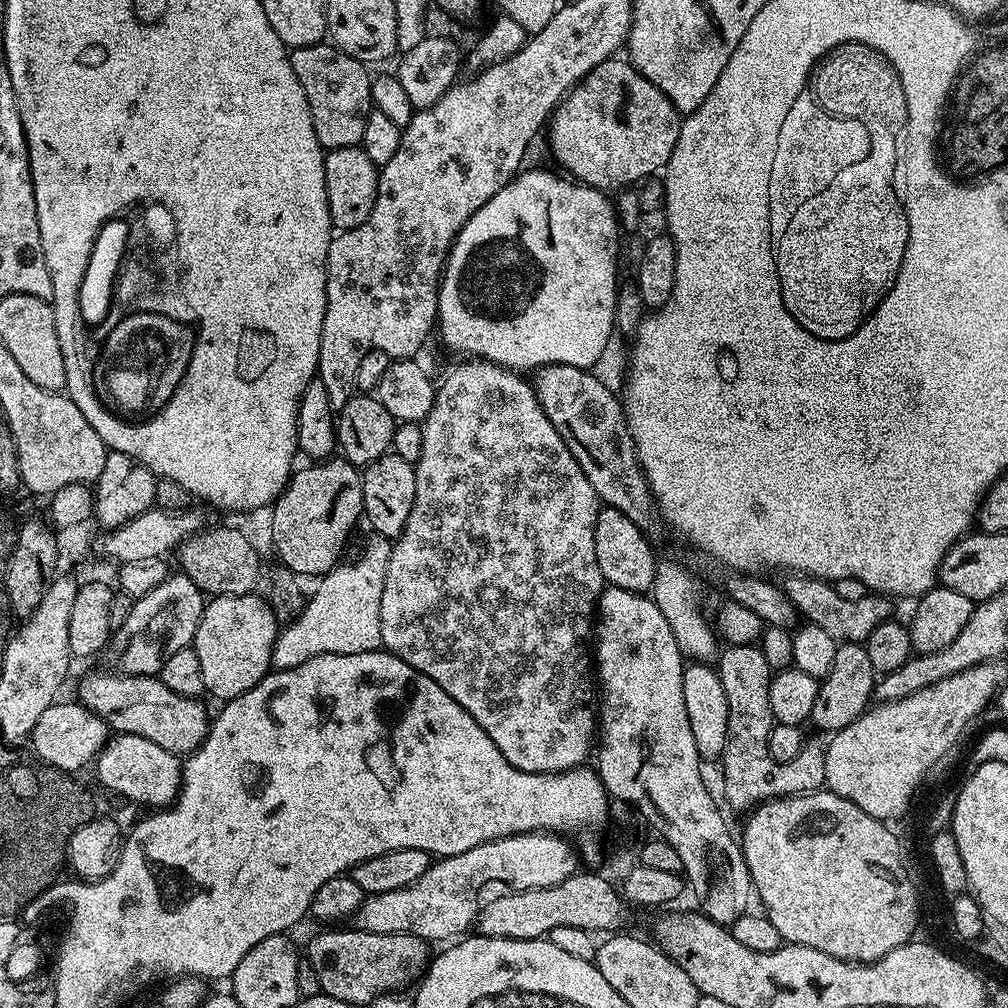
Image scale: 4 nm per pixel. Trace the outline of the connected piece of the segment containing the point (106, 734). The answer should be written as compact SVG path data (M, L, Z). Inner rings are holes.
M54 702L43 713L42 718L34 726L30 737L30 745L36 751L35 759L57 772L76 774L79 768L93 763L100 755L104 745L110 739L110 729L103 720L98 719L92 712L81 708L79 703L60 704Z

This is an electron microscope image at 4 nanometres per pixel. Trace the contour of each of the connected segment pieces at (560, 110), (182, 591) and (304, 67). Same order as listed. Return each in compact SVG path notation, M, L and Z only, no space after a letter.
M613 58L596 66L552 113L552 152L566 171L573 172L568 174L579 183L601 190L622 190L656 171L657 175L667 165L670 154L674 154L674 142L678 142L681 123L681 113L677 112L668 96L658 90L658 86L651 84L627 59Z
M169 574L154 590L135 601L122 631L124 653L120 660L129 676L156 676L166 658L189 647L196 637L198 622L204 613L205 593L186 575Z
M321 42L291 49L290 66L294 66L294 74L298 74L298 82L302 82L320 147L331 150L362 145L366 118L374 111L372 76L364 63L350 58L350 54L338 50L331 42Z

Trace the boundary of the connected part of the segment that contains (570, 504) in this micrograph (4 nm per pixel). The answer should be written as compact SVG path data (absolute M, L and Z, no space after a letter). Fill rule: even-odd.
M487 362L464 363L468 364L462 365L457 372L450 373L445 378L444 385L442 383L439 385L436 404L432 407L432 412L428 415L427 420L422 424L424 429L422 454L419 462L414 466L416 470L414 506L410 510L410 518L406 522L404 532L392 545L390 562L386 566L386 586L382 590L382 610L380 611L380 625L382 626L380 643L393 656L406 662L414 670L426 674L434 682L438 682L438 686L442 686L442 690L446 690L446 694L450 694L450 698L454 698L454 702L461 704L470 714L470 718L474 718L474 722L478 722L478 726L482 726L482 730L486 730L486 734L490 734L490 742L494 742L494 746L498 746L498 750L502 750L502 758L506 758L506 762L510 762L510 766L523 772L569 772L570 769L581 767L587 761L584 759L587 758L591 748L593 751L594 737L598 732L598 704L594 699L594 660L590 655L590 637L594 632L594 613L598 608L600 594L606 587L602 574L598 570L598 558L594 558L594 526L602 505L600 499L594 494L594 486L590 486L590 478L586 478L586 474L582 474L582 466L578 466L574 454L570 454L566 442L560 437L558 430L550 422L550 418L546 418L536 397L535 387L529 381L527 384L524 381L527 379L521 375L505 370L499 365Z

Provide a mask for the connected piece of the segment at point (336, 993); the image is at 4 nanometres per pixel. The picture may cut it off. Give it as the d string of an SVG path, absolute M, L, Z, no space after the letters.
M351 930L352 932L320 932L308 944L306 960L313 967L318 976L321 993L325 996L333 996L349 1006L366 1006L378 996L395 993L407 980L415 981L427 969L430 963L428 956L429 941L402 934L401 932L366 932L363 930Z

